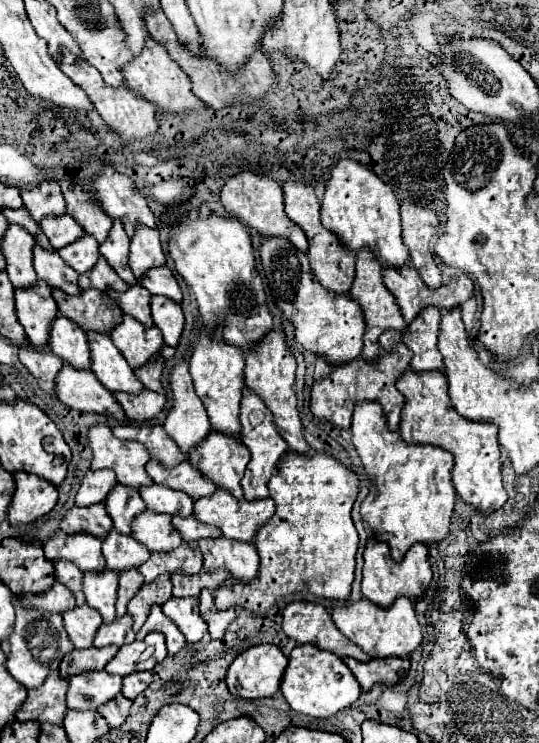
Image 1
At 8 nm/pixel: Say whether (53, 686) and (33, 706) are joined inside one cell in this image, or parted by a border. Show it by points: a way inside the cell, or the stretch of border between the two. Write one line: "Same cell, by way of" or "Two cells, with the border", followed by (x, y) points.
Same cell, by way of (43, 698)

